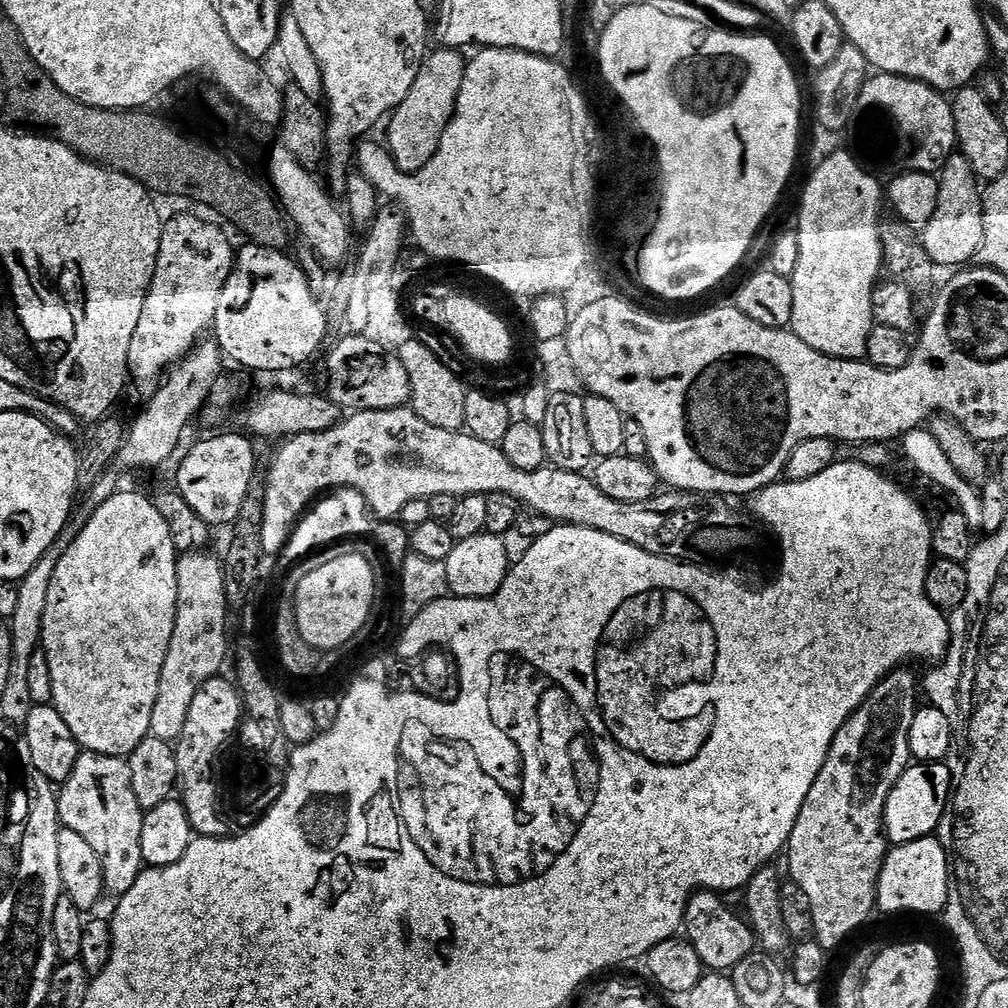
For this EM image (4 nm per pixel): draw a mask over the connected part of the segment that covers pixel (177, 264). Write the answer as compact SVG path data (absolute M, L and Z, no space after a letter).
M176 216L169 224L167 221L163 225L152 285L142 306L142 318L138 318L138 326L134 326L134 338L130 338L128 370L133 381L155 385L176 361L187 356L200 343L215 322L218 298L226 286L233 259L234 247L232 248L231 242L228 241L227 234L196 216Z

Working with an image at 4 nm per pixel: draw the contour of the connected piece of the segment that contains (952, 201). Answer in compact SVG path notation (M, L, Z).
M954 154L939 173L940 193L934 214L923 225L922 241L930 258L941 269L956 270L977 259L984 238L984 202L978 177L962 154Z

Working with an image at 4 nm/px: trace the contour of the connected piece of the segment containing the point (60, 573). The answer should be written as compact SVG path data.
M117 490L86 522L86 526L74 538L70 550L60 553L60 561L54 570L54 578L50 578L50 594L46 594L46 614L42 626L42 650L50 666L50 682L52 683L51 707L62 714L62 722L70 726L70 734L80 743L84 752L97 752L103 756L127 758L138 746L138 742L150 735L150 714L154 711L154 701L158 699L158 682L162 678L162 666L166 662L166 654L170 650L170 638L174 634L174 618L178 606L178 574L176 562L178 553L171 538L170 526L155 508L153 501L140 492L124 492Z

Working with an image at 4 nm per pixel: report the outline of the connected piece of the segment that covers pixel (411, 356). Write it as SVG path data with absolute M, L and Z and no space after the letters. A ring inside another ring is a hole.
M411 338L406 341L398 351L398 355L402 366L406 366L406 375L410 378L410 390L412 391L410 407L412 411L416 412L418 418L422 418L430 426L438 426L438 430L461 431L466 422L466 394L469 389L452 373L451 366L443 364L439 354L434 349L427 348L418 338Z

